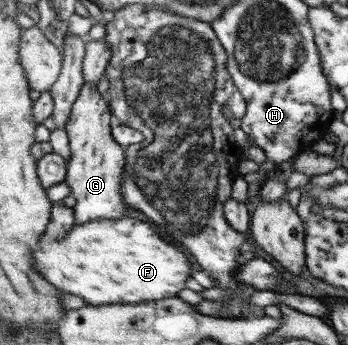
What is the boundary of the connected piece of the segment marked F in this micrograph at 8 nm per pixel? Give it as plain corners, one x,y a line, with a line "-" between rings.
126,217
126,219
98,219
94,223
76,225
70,235
56,241
52,237
42,239
42,251
34,251
34,259
38,259
38,269
50,283
62,287
62,291
70,291
89,306
108,306
114,304
128,305
177,297
186,289
188,275
192,275
192,263
188,263
186,253
170,245
162,239
148,223

